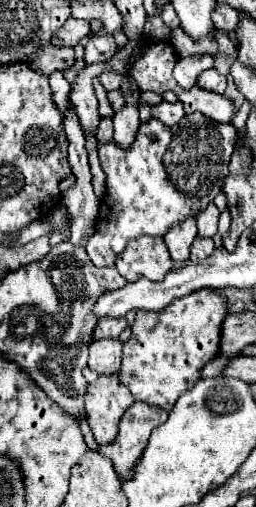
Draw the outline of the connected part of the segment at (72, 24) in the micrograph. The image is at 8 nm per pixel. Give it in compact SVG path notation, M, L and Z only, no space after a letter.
M68 18L64 22L62 30L58 30L58 34L54 34L52 44L56 44L56 46L76 46L88 34L90 34L90 22L88 20Z

